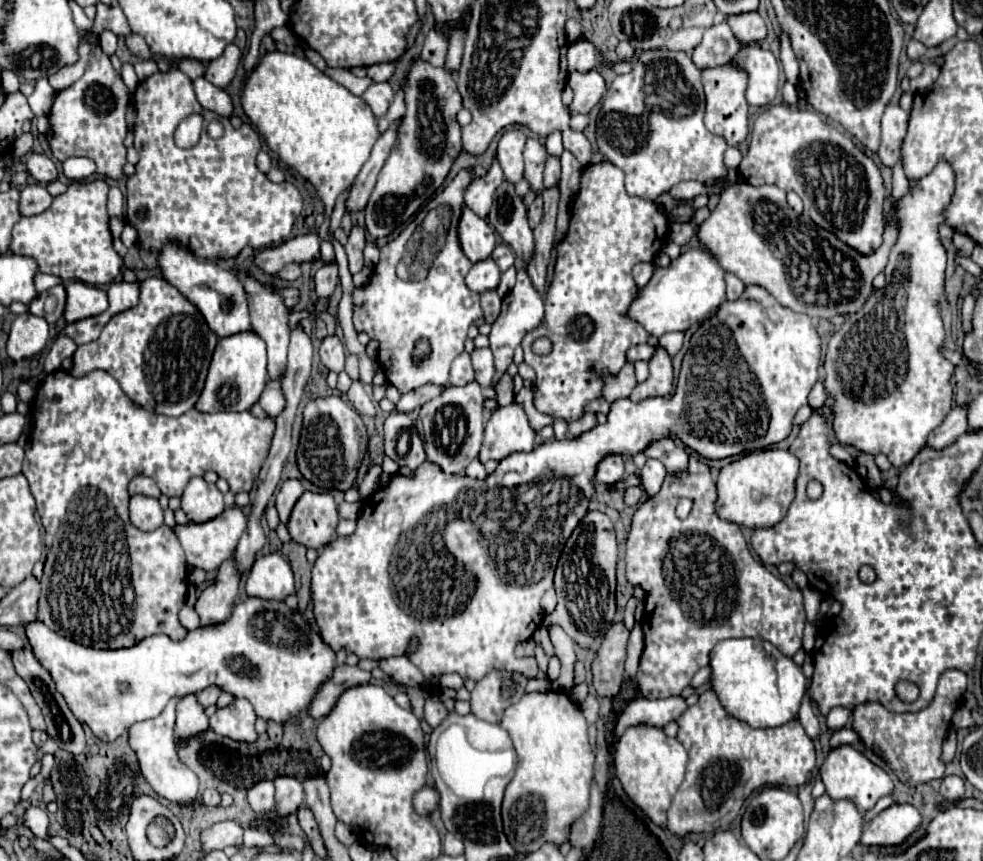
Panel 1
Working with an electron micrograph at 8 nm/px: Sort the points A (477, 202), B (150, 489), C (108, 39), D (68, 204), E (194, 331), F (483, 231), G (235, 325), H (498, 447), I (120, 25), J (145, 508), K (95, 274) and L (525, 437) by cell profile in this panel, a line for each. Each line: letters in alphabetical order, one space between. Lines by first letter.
A
B
C
D K
E
F
G
H L
I
J

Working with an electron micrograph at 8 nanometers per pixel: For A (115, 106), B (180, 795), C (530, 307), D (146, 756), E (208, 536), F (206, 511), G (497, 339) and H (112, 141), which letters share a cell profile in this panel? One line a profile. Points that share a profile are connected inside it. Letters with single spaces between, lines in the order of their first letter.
A H
B D
C G
E
F

